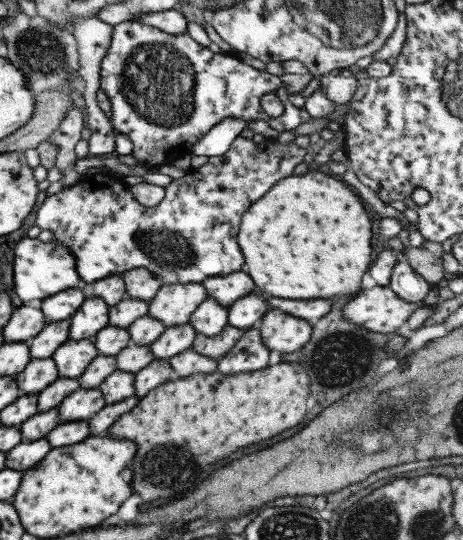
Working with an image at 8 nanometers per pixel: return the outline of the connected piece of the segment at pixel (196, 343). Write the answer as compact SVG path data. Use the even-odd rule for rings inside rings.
M227 325L215 337L205 337L201 333L196 333L191 348L195 353L199 353L203 357L218 360L235 345L235 342L243 335L243 332L243 330Z

